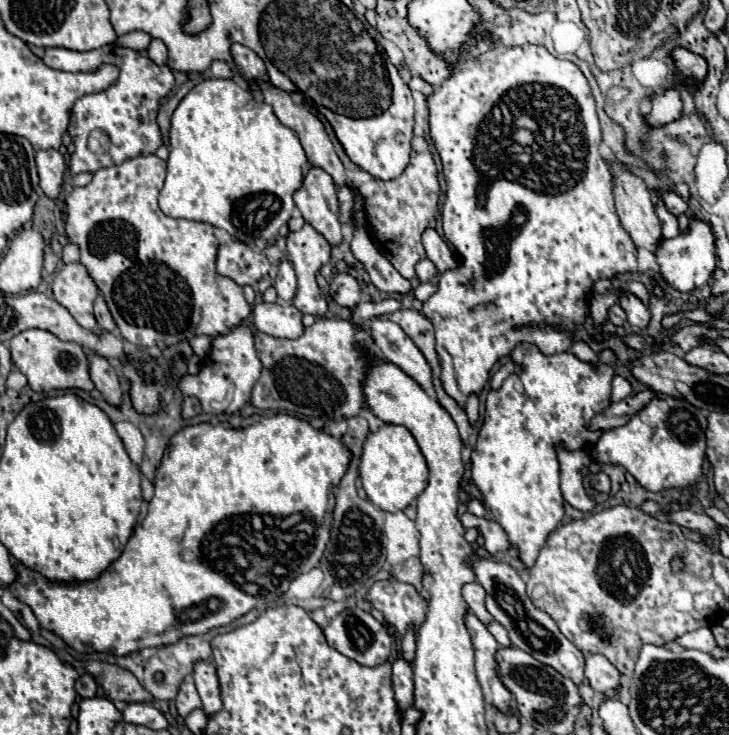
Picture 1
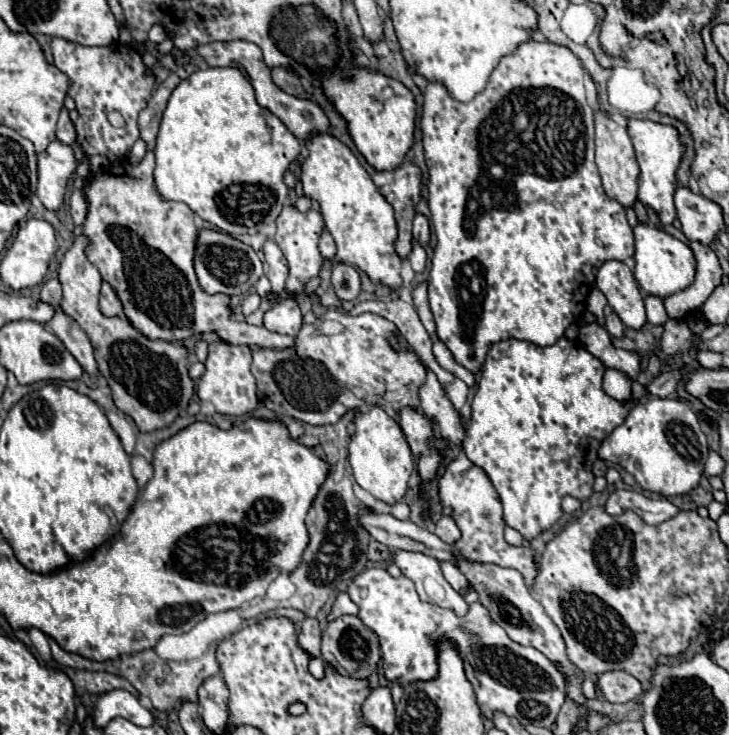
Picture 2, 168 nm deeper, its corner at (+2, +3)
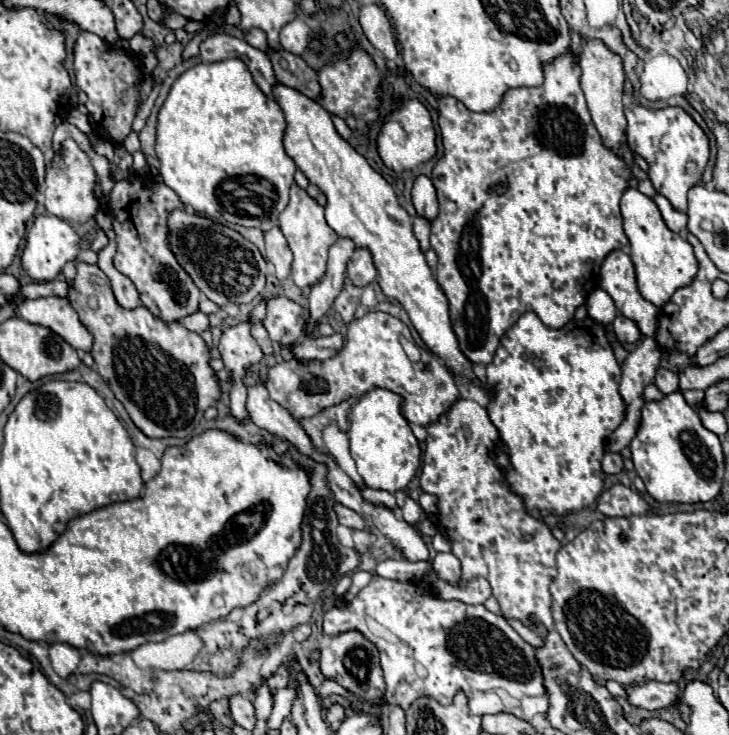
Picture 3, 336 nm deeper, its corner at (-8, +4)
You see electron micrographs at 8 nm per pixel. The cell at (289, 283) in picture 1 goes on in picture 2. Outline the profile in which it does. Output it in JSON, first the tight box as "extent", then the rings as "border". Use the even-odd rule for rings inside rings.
{"extent":[262,240,288,292],"border":[[[266,240],[262,250],[264,250],[264,258],[268,262],[268,280],[272,282],[272,290],[282,292],[286,278],[288,278],[286,258],[274,240]]]}

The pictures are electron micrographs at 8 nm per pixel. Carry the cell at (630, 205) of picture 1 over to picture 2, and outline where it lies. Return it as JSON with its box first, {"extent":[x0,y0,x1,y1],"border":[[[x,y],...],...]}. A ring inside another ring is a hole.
{"extent":[594,108,638,206],"border":[[[602,108],[594,112],[594,124],[596,124],[596,166],[602,176],[602,184],[606,194],[622,202],[622,206],[632,206],[636,200],[638,190],[638,162],[634,158],[634,146],[630,142],[630,136],[626,132],[626,126],[612,120],[608,112]]]}

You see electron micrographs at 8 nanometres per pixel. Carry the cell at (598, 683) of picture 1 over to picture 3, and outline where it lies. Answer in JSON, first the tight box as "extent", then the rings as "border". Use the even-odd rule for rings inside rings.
{"extent":[624,681,680,711],"border":[[[646,681],[642,685],[632,683],[632,685],[626,685],[624,691],[628,695],[630,705],[650,709],[650,711],[668,707],[680,699],[676,683],[660,683],[660,681]]]}

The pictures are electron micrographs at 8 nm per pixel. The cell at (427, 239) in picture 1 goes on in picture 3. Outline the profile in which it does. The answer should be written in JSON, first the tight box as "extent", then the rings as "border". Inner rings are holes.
{"extent":[412,177,438,221],"border":[[[418,177],[412,189],[412,201],[416,207],[416,213],[428,221],[434,221],[438,215],[438,201],[436,201],[436,189],[428,177]]]}

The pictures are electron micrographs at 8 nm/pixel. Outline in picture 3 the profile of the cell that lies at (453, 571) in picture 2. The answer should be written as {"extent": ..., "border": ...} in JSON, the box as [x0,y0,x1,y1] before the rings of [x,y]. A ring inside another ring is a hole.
{"extent":[432,553,460,587],"border":[[[438,553],[432,559],[432,567],[440,579],[458,587],[460,585],[460,561],[454,553]]]}

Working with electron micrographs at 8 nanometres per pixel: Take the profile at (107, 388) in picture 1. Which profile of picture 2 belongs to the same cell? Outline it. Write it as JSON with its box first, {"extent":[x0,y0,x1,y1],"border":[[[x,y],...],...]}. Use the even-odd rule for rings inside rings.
{"extent":[44,310,98,376],"border":[[[56,310],[54,316],[44,324],[48,330],[52,330],[62,344],[68,348],[68,352],[78,360],[78,364],[88,372],[98,376],[96,360],[94,360],[94,348],[86,336],[86,332],[78,326],[76,320],[72,320],[62,310]]]}

